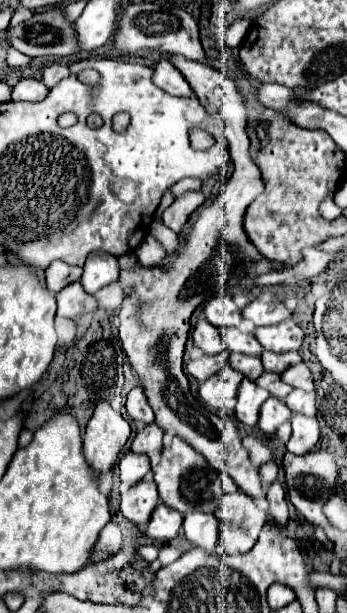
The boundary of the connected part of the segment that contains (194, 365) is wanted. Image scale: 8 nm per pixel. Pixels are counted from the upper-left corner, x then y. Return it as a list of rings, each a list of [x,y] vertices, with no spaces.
[[[224,350],[222,354],[218,356],[202,356],[198,360],[192,360],[186,364],[186,370],[198,380],[198,382],[204,382],[208,380],[210,376],[214,376],[222,366],[228,364],[228,352]]]

